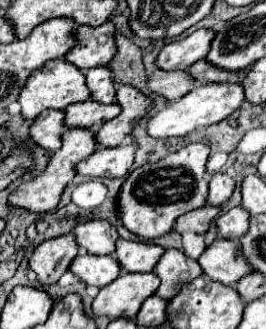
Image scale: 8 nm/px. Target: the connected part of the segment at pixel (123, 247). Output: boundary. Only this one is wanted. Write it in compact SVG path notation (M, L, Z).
M117 239L117 249L113 253L113 259L127 273L149 273L161 255L163 249L159 245Z

